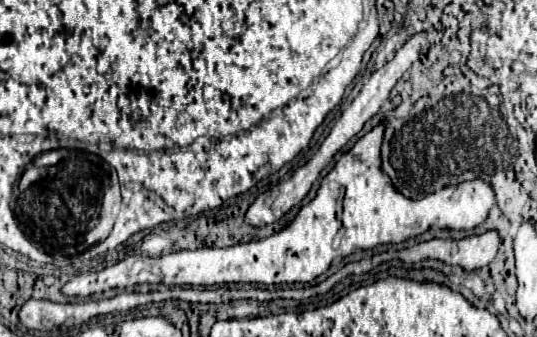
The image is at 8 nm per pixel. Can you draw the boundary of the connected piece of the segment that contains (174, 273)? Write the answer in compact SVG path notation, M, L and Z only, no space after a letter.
M383 123L367 131L357 143L343 153L335 167L321 179L317 195L311 203L303 205L295 219L271 237L241 243L233 247L209 247L195 251L177 251L161 257L131 255L117 265L105 267L97 273L83 273L73 277L65 287L65 295L87 297L105 289L123 289L139 283L163 285L227 285L227 283L309 283L325 273L335 257L345 257L355 251L371 249L383 243L401 243L415 237L437 223L449 229L473 229L483 223L487 211L495 205L495 193L483 179L463 181L431 193L423 199L407 199L399 193L379 165Z

